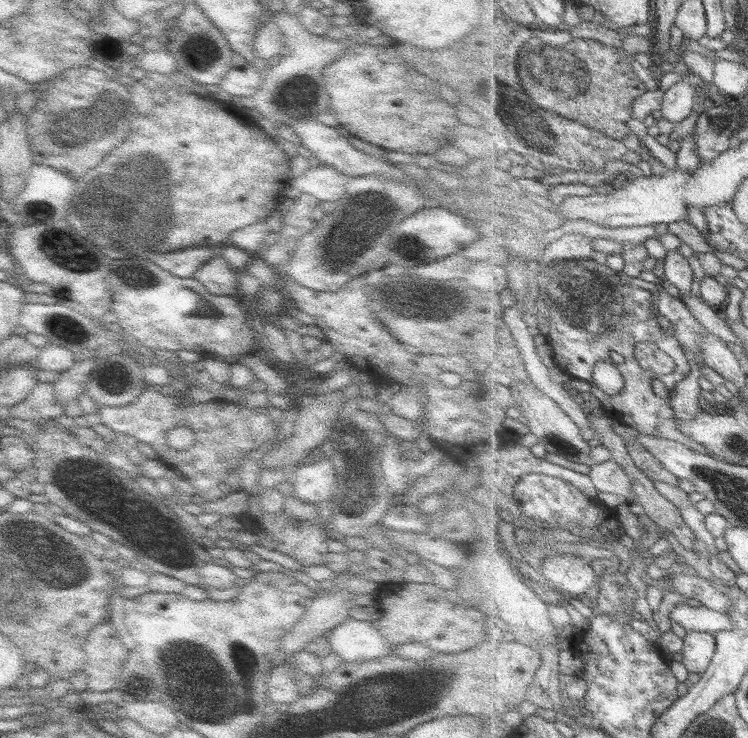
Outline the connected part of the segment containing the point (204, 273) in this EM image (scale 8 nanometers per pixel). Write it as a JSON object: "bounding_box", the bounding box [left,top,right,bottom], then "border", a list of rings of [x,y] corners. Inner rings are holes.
{"bounding_box":[195,254,240,296],"border":[[[216,254],[214,257],[202,265],[195,277],[215,295],[240,296],[240,277],[232,271],[233,267],[222,254]]]}

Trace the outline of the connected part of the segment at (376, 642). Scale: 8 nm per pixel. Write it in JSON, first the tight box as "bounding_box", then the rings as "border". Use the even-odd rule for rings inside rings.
{"bounding_box":[328,618,396,663],"border":[[[353,618],[336,626],[328,637],[332,652],[342,657],[344,663],[374,660],[396,648],[380,635],[376,624]]]}

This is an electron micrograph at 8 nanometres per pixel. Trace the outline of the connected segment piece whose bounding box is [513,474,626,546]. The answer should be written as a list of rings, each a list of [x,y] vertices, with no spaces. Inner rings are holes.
[[[530,474],[524,476],[515,486],[514,500],[516,507],[525,512],[525,516],[536,523],[546,527],[570,531],[570,533],[581,539],[582,544],[594,544],[598,542],[616,542],[626,536],[626,530],[620,522],[617,510],[611,510],[601,501],[594,501],[574,484],[546,476],[546,474]]]

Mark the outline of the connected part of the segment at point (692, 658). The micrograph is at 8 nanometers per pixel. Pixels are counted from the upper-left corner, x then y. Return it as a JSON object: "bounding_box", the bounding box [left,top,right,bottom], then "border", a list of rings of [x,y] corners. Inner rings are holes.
{"bounding_box":[683,631,718,675],"border":[[[690,631],[684,637],[683,664],[689,672],[703,675],[713,663],[717,654],[718,642],[715,634]]]}

